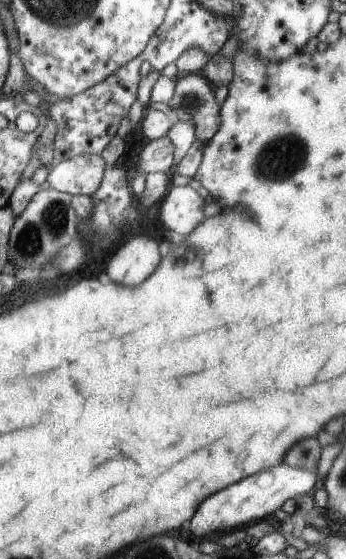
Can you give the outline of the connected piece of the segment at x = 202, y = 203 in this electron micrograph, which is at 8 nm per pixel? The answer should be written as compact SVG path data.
M170 186L161 204L160 219L164 226L179 234L189 234L204 218L208 197L190 187Z

